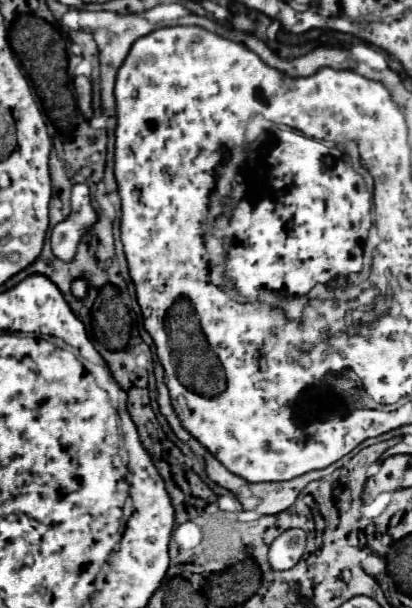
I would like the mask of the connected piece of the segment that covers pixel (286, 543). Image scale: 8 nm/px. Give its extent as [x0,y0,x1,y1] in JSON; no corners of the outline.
[269,528,305,570]

